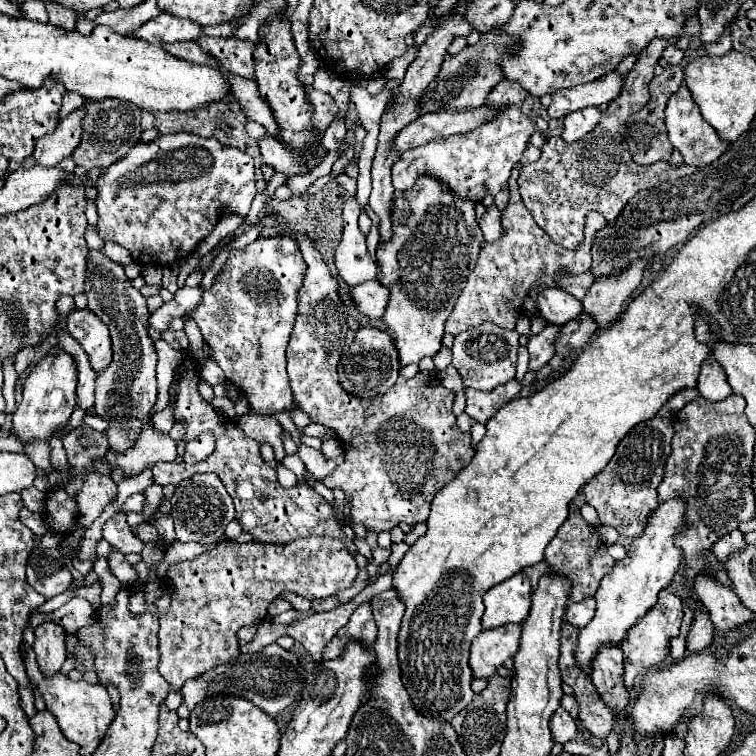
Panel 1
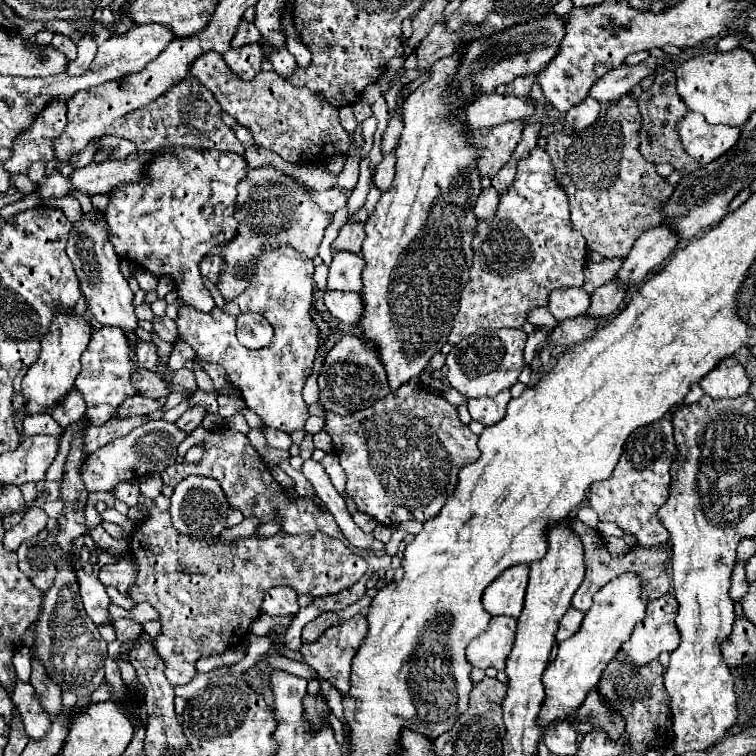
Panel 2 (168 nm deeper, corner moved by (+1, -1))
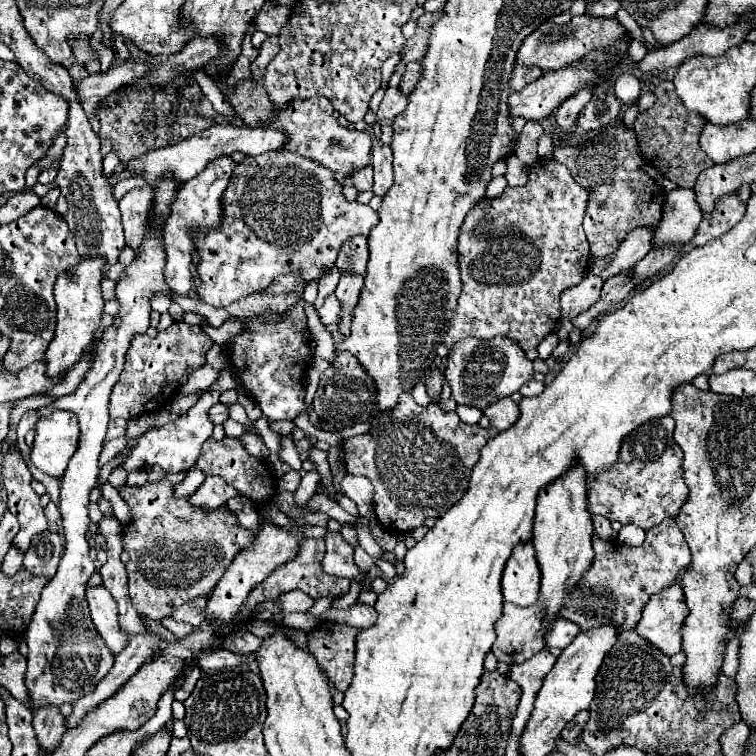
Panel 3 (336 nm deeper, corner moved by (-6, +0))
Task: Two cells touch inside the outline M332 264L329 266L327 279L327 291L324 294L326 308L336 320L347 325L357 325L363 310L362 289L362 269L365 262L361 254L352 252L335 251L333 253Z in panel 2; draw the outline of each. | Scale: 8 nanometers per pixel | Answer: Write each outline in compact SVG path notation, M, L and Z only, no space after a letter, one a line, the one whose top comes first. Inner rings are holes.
M335 251L329 266L327 290L361 293L362 269L365 262L361 254Z
M327 290L324 294L326 308L336 320L347 325L357 325L363 310L361 293Z

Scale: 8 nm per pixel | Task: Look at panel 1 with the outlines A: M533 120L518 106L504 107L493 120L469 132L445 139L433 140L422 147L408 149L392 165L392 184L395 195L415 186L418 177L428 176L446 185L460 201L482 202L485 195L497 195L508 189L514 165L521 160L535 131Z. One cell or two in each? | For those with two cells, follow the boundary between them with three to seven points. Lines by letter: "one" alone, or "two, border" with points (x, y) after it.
A: one

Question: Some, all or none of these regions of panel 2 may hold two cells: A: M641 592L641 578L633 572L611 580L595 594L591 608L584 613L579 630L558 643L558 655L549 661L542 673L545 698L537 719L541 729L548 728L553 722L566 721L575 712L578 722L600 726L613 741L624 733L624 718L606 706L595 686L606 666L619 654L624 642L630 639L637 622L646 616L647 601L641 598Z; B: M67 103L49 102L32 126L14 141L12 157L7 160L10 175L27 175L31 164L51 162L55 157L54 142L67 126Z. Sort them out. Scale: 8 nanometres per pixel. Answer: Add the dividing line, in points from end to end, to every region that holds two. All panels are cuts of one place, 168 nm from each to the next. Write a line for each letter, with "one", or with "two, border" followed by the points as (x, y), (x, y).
A: two, border (594, 686), (583, 699), (574, 711)
B: one

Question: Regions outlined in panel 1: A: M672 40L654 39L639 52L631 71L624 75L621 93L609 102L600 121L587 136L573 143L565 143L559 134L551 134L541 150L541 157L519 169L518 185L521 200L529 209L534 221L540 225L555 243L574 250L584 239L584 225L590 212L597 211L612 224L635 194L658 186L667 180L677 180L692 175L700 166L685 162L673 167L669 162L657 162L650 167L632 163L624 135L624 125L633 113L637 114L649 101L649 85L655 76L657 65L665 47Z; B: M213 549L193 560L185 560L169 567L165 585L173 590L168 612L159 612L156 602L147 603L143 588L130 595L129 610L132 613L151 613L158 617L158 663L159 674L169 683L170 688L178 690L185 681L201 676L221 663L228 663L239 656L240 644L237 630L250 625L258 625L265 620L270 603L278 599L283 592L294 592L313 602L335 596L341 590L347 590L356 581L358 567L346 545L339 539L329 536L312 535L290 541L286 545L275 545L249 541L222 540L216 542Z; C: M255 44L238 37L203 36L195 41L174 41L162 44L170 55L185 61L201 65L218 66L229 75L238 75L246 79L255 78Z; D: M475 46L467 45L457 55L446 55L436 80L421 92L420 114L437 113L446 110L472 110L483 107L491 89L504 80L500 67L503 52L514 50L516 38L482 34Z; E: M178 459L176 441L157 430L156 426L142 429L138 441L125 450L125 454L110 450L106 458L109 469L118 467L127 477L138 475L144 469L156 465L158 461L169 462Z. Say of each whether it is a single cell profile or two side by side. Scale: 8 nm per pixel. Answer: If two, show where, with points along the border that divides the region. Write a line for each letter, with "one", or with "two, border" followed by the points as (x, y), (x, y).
A: one
B: one
C: two, border (195, 42), (209, 54), (222, 67)
D: one
E: one

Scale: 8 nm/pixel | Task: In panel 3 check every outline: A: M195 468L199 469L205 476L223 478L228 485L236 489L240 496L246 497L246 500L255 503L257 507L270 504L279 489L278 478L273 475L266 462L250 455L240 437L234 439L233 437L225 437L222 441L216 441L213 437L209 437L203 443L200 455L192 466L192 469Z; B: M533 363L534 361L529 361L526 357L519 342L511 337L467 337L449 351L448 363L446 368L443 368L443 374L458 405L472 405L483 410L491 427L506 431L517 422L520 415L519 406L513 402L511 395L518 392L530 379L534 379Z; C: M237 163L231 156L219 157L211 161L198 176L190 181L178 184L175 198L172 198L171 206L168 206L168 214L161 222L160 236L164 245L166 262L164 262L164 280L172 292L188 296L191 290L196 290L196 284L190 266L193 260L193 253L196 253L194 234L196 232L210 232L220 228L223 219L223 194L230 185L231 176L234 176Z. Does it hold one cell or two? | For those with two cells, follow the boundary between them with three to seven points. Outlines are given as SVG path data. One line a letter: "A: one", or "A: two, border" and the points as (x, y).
A: one
B: two, border (510, 396), (503, 396), (500, 399), (493, 400), (484, 410)
C: one

